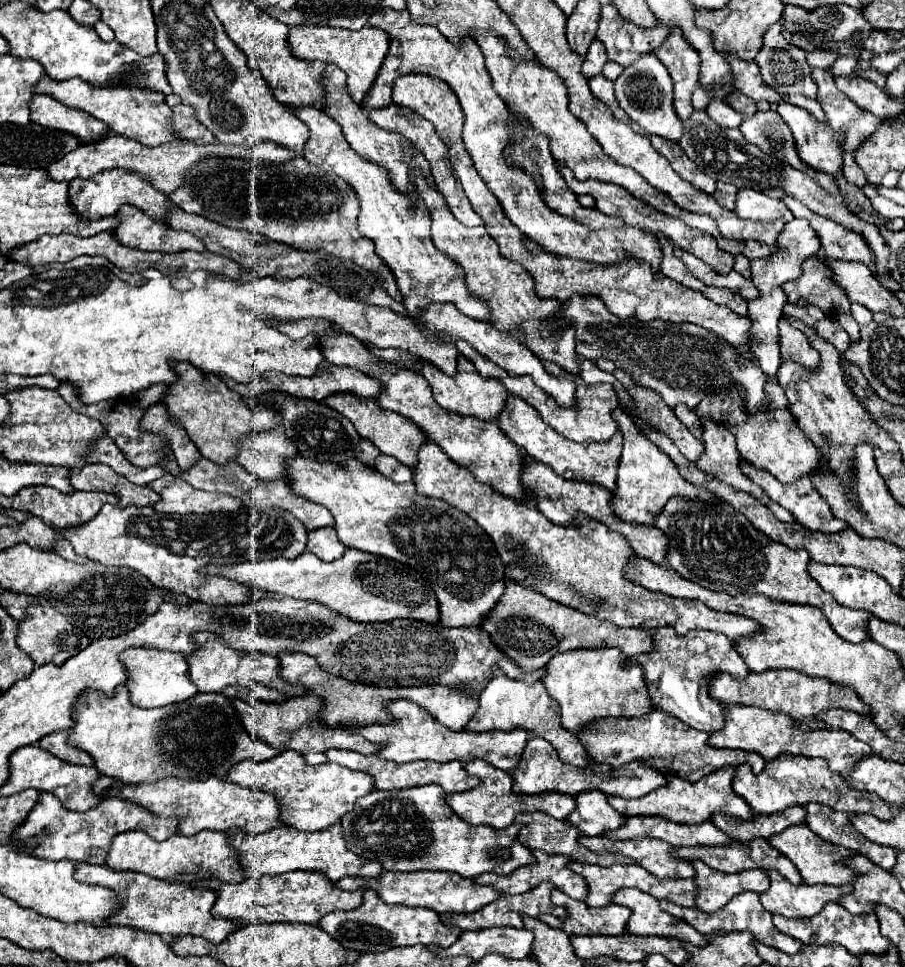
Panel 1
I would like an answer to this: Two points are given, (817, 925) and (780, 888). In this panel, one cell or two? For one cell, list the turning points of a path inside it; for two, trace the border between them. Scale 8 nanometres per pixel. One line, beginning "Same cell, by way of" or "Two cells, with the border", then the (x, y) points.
Two cells, with the border (772, 914), (781, 914), (786, 918), (813, 917), (813, 915), (820, 913), (827, 903), (838, 902)

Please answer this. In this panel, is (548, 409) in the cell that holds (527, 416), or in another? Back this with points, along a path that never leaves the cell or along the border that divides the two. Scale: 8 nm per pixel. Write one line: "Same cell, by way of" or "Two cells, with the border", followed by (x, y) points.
Two cells, with the border (511, 394), (519, 396), (531, 407), (534, 407), (535, 411), (539, 412), (541, 419), (560, 435)

